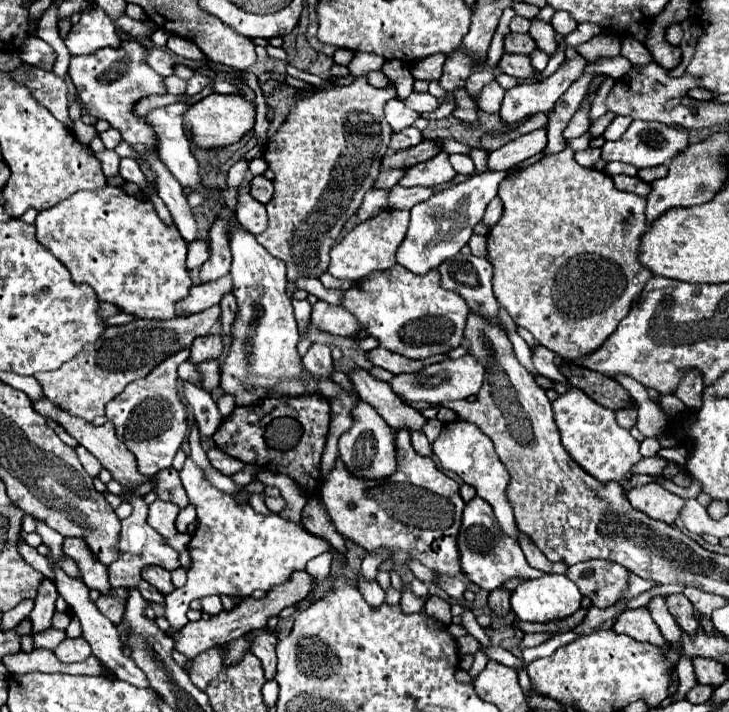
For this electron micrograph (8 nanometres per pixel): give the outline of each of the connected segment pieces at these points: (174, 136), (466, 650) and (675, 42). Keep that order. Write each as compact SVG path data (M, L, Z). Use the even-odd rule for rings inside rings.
M185 93L183 95L185 101L179 101L179 103L167 105L167 107L153 109L151 113L147 113L147 121L155 129L155 135L157 135L157 141L159 141L159 157L165 163L165 167L175 175L175 179L183 187L191 187L193 191L207 193L207 189L199 183L199 165L197 165L197 159L193 157L193 153L189 149L189 139L187 139L185 129L183 129L183 113L189 109L189 103L187 103L189 97L191 97L191 93Z
M466 635L457 639L460 655L474 654L480 647L480 642L471 635Z
M669 25L665 31L665 41L673 46L678 46L683 39L683 31L681 25Z

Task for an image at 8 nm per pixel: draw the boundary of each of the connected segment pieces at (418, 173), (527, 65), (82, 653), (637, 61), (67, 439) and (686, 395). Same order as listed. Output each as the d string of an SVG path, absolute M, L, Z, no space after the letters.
M441 151L435 156L435 159L429 159L427 163L419 163L419 165L411 167L399 185L403 185L403 187L415 187L415 185L437 187L437 185L449 183L455 175L457 173L451 167L449 155L445 151Z
M503 53L499 65L503 67L503 71L515 79L533 79L535 69L531 65L531 59L525 55L511 55L511 53Z
M83 637L65 639L65 643L61 643L53 653L61 663L79 663L91 657L91 647Z
M627 37L627 39L623 41L623 45L621 45L621 55L623 55L625 59L629 59L633 65L645 65L645 63L651 63L651 61L653 61L653 57L651 57L651 53L645 49L645 45L639 43L639 41L635 41L635 39L631 39L631 37Z
M45 418L45 421L46 421L47 425L49 425L57 433L57 435L59 435L60 439L64 443L67 443L67 445L69 445L69 447L73 447L73 449L75 449L75 447L77 447L77 441L75 441L75 439L73 439L73 437L71 437L71 435L69 435L65 431L65 429L63 429L63 427L61 427L60 425L57 425L57 423L55 423L55 421L53 421L53 419Z
M687 371L687 375L683 377L683 381L679 383L679 389L675 391L675 395L691 409L691 411L699 411L703 401L703 379L699 375L699 371Z

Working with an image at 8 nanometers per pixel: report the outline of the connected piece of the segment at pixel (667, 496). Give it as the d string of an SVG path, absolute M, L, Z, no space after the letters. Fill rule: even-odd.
M649 483L649 485L633 489L627 495L627 499L633 505L633 509L643 511L651 519L665 521L667 525L675 525L679 513L685 507L685 501L681 497L669 493L667 489L659 487L657 483Z

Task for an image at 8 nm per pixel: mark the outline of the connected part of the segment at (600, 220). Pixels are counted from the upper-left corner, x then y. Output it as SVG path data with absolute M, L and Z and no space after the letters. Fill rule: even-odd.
M593 97L579 107L573 119L563 129L565 147L559 153L547 155L535 165L507 175L499 183L497 197L503 201L503 217L487 233L487 261L493 265L493 293L507 309L511 319L535 335L549 351L577 359L603 345L617 329L619 321L643 291L651 271L639 263L639 239L647 231L645 205L647 199L615 189L611 177L603 171L585 169L575 163L569 139L583 135L589 129L589 109Z

